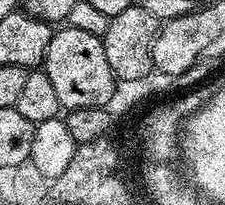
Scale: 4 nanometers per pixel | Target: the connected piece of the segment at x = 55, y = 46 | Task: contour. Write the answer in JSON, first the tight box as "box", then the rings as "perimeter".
{"box":[41,27,117,111],"perimeter":[[[59,27],[52,32],[49,51],[45,53],[41,69],[49,75],[49,83],[53,83],[59,104],[67,111],[106,107],[117,80],[109,67],[102,36],[70,27]]]}

